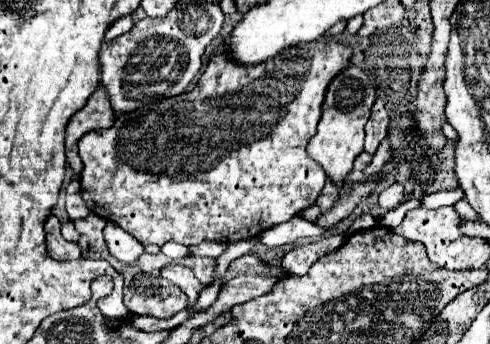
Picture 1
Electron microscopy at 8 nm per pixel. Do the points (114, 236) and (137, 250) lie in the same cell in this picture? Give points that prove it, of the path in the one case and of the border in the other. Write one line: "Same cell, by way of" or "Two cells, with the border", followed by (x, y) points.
Same cell, by way of (123, 238)

